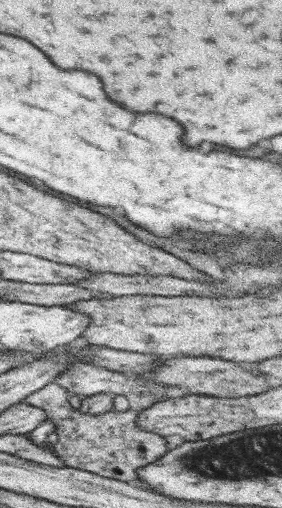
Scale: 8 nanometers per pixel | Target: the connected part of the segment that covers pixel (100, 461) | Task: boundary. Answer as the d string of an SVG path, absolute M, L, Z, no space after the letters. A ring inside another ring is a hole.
M53 381L34 391L23 401L37 409L43 409L55 423L54 433L58 438L53 444L52 451L65 467L127 483L131 475L135 475L136 470L153 463L165 453L165 438L137 428L135 419L138 413L133 409L125 411L111 409L105 413L89 415L72 409L68 397L66 390Z

